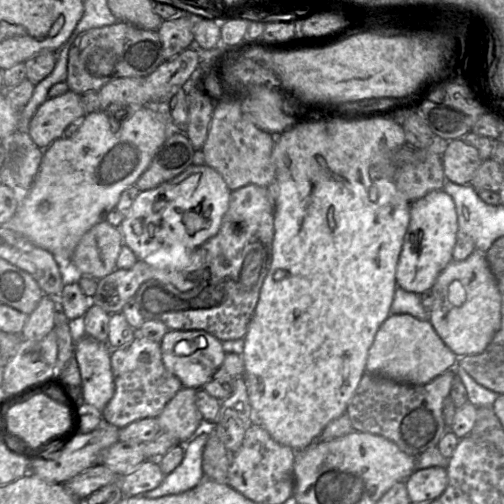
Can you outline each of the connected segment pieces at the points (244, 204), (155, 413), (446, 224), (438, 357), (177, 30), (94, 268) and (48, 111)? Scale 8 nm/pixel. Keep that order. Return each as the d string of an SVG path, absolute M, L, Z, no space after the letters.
M248 184L231 191L229 207L219 231L192 252L192 264L197 261L201 282L186 292L156 280L144 282L135 294L142 316L145 320L160 320L169 330L205 330L220 341L244 339L272 261L273 238L274 205L268 197L267 187Z
M135 337L128 345L111 349L114 395L100 413L102 423L123 428L143 418L158 417L167 403L183 387L182 382L163 364L160 342Z
M443 189L433 190L412 202L410 222L396 270L397 286L416 294L431 289L440 272L453 260L458 229L455 202Z
M390 314L378 328L369 348L366 372L408 385L423 385L447 370L453 370L458 357L444 344L431 323L409 314Z
M185 15L181 18L163 20L156 31L162 41L164 61L194 46L194 19Z
M101 220L82 236L71 262L79 273L99 280L117 269L116 261L122 246L120 228Z
M69 90L63 95L48 98L33 115L29 136L41 149L63 137L64 131L75 121L83 120L86 111L81 95Z

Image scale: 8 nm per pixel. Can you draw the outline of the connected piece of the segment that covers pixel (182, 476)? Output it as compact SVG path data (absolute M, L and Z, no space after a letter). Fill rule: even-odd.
M210 427L198 429L192 439L184 444L184 458L180 465L166 474L157 488L140 495L146 498L159 498L183 493L200 484L205 478L202 461L209 434Z

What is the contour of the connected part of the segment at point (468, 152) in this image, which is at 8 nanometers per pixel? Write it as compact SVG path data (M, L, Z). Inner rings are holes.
M461 138L446 144L442 162L446 180L458 185L468 185L483 160L478 150Z

